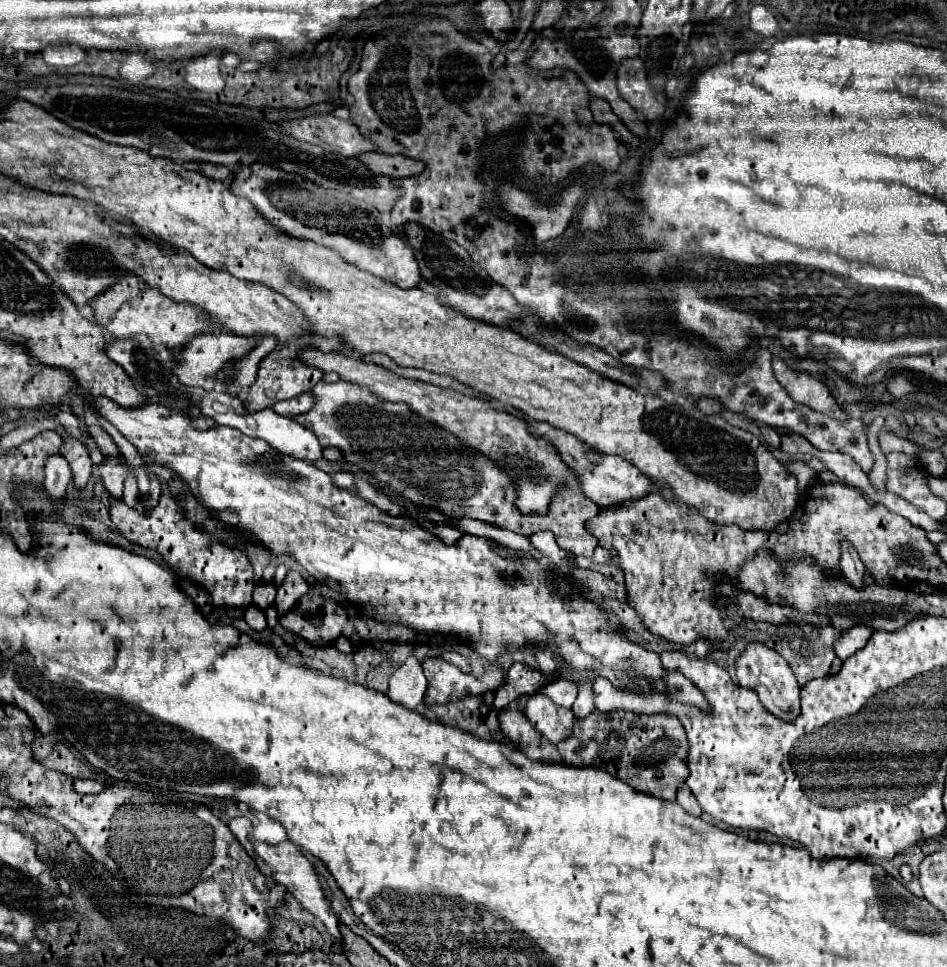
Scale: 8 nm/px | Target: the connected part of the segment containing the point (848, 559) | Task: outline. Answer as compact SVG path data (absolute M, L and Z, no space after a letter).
M849 541L841 543L841 561L839 561L839 567L841 567L843 575L847 577L847 581L851 581L851 585L855 585L855 587L863 585L865 565L859 559L857 549Z

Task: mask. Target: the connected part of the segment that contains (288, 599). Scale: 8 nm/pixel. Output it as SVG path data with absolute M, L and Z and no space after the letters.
M289 571L281 583L281 587L277 589L277 599L275 599L275 605L277 605L277 613L283 615L287 613L291 607L295 607L295 603L307 595L311 589L311 585L307 583L307 579L299 573L299 571Z

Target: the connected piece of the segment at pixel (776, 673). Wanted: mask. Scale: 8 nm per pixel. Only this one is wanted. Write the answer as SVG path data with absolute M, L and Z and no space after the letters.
M749 643L747 649L737 657L735 667L737 667L739 685L747 687L747 689L751 685L757 691L759 701L771 715L775 715L783 721L793 721L793 717L797 713L797 709L793 711L793 705L799 705L799 683L791 671L791 667L787 665L787 661L777 651L769 649L763 643Z

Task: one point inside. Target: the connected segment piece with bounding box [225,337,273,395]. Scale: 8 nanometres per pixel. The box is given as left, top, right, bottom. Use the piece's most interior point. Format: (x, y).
(245, 374)

